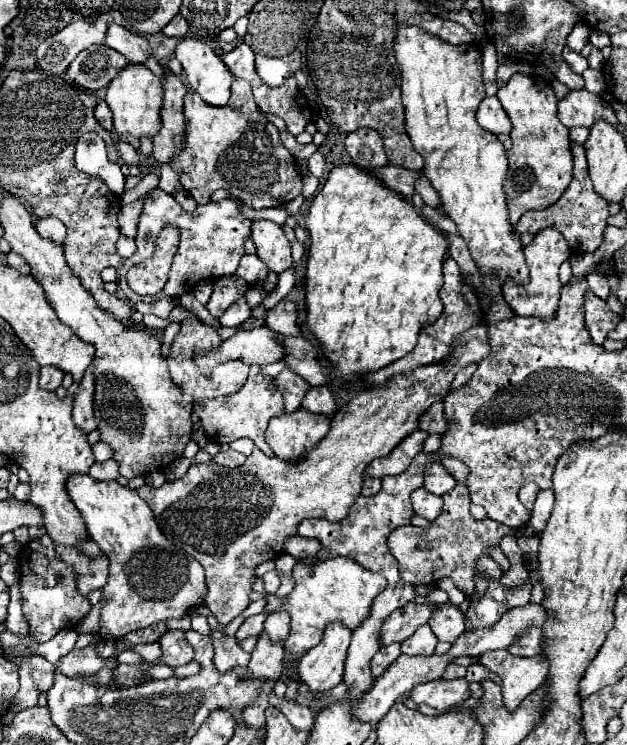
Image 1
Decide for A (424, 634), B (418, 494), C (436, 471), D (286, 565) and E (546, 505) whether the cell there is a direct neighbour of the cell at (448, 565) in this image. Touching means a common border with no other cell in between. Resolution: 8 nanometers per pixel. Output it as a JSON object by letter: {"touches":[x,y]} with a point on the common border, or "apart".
{"A":"apart","B":{"touches":[440,510]},"C":{"touches":[449,490]},"D":"apart","E":{"touches":[534,527]}}

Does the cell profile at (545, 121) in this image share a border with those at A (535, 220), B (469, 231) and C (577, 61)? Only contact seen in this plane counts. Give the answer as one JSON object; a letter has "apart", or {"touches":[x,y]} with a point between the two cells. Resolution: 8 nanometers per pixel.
{"A":{"touches":[559,197]},"B":{"touches":[505,190]},"C":"apart"}

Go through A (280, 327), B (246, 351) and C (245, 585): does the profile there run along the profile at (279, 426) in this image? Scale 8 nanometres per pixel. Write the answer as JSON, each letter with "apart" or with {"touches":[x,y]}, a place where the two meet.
{"A":"apart","B":"apart","C":{"touches":[309,449]}}

